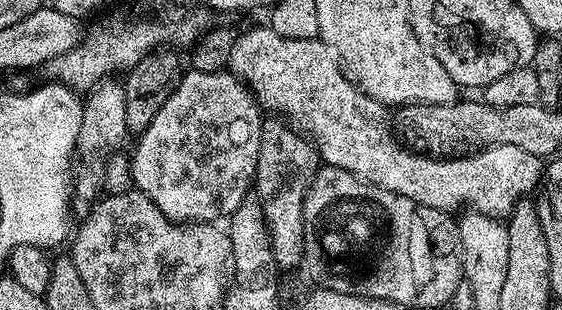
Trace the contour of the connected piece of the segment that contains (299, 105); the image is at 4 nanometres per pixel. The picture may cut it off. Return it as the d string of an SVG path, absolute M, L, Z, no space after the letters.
M268 25L250 27L242 32L239 30L234 36L228 67L250 88L250 92L258 100L259 108L291 120L299 119L303 123L301 126L312 136L312 142L318 148L321 162L325 166L344 169L357 179L363 179L365 183L400 193L400 197L408 197L447 213L469 209L485 215L506 217L523 197L529 196L526 194L530 190L533 192L539 186L544 170L543 160L528 153L528 149L520 149L516 145L492 145L483 151L474 151L471 155L456 155L449 159L435 159L432 155L419 155L418 152L411 151L398 138L386 104L368 97L346 78L338 56L321 38L280 37L280 33L276 33Z

